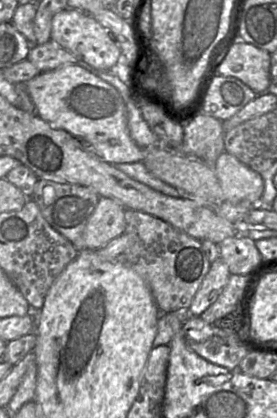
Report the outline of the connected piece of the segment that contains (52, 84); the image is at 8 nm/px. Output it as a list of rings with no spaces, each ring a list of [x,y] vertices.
[[[61,65],[51,71],[42,72],[26,82],[36,114],[51,126],[65,130],[79,139],[98,158],[110,163],[143,162],[147,150],[138,147],[132,140],[127,122],[127,108],[118,90],[98,76],[79,65]]]

